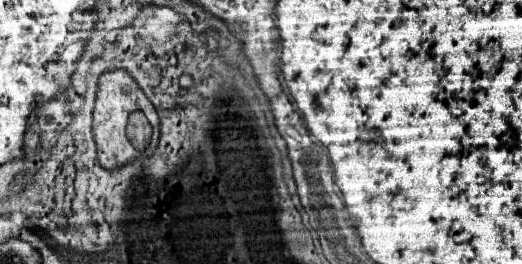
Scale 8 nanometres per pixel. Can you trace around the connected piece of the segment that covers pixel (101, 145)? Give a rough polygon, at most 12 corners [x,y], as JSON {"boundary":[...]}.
{"boundary":[[124,69],[100,75],[92,133],[100,165],[140,157],[126,139],[128,113],[142,109],[158,143],[158,115]]}

